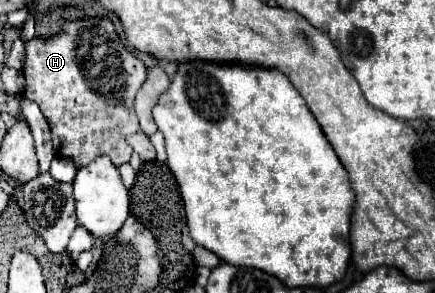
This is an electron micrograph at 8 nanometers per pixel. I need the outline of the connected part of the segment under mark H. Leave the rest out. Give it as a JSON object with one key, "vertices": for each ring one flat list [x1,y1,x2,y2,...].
{"vertices":[[84,18,64,22,62,34,48,40,26,42,24,96,34,100,50,124,58,156,74,160,76,168,106,154,114,166,130,160,132,148,126,136,140,130,134,112,134,96,146,80,146,66,120,42,108,18]]}

